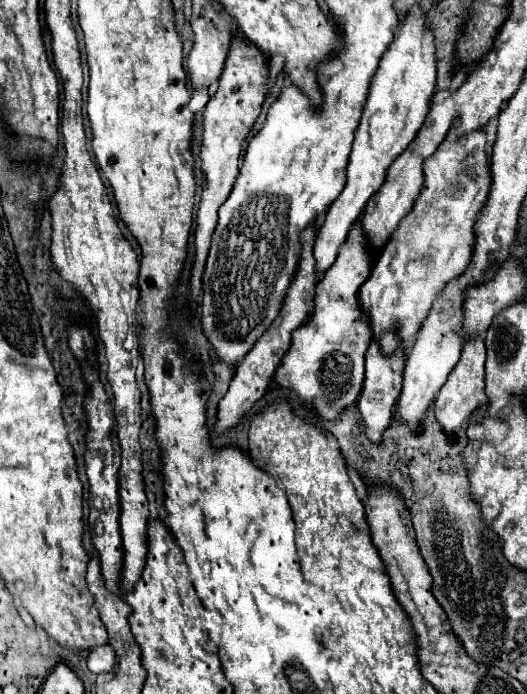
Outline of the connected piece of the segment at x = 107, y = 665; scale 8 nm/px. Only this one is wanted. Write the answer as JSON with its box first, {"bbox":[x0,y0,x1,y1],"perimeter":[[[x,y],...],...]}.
{"bbox":[88,645,116,675],"perimeter":[[[100,645],[100,647],[90,651],[88,669],[92,673],[96,673],[96,675],[104,673],[104,671],[110,671],[114,667],[114,659],[116,659],[116,655],[114,655],[112,647],[110,645]]]}

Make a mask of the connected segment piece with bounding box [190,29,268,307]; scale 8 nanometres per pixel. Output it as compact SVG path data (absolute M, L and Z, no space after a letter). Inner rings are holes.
M234 29L232 47L230 47L230 53L224 63L224 71L218 81L218 91L212 95L204 111L204 141L202 141L200 157L202 157L202 171L206 177L206 187L202 191L202 201L198 207L196 261L194 261L192 279L190 279L192 307L198 305L200 277L204 271L206 257L208 257L210 239L212 239L212 233L218 221L218 207L226 201L238 177L238 161L240 161L242 143L246 141L248 133L252 131L262 111L262 103L266 99L266 83L268 83L268 57L254 43L246 41L240 29Z

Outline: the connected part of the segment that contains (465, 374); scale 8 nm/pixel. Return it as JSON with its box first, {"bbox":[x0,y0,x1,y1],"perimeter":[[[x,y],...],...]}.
{"bbox":[434,335,488,431],"perimeter":[[[470,335],[470,339],[464,343],[458,365],[448,375],[448,381],[442,385],[442,389],[438,391],[438,397],[434,401],[436,417],[444,431],[458,429],[466,419],[472,417],[472,413],[476,413],[476,409],[488,407],[488,397],[484,391],[484,361],[486,361],[486,347],[484,347],[482,335]]]}

